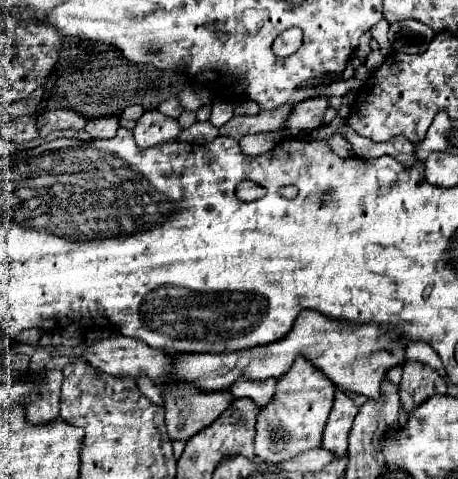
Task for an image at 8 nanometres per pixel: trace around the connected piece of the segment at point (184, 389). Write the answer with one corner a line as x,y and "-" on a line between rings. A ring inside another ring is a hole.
167,383
163,385
163,399
165,399
165,425
167,433
171,439
187,439
195,435
197,431
205,429
215,421
233,401
233,395
229,391
225,393
201,393
193,385
183,385
183,383

